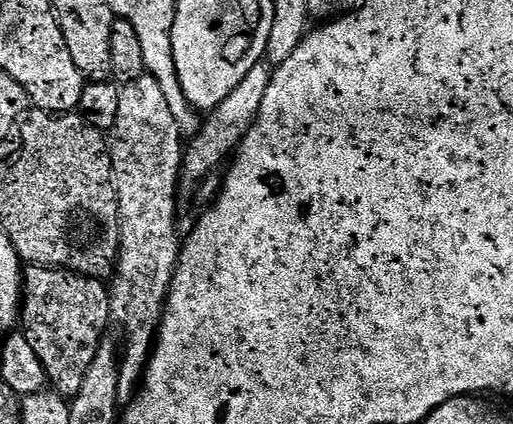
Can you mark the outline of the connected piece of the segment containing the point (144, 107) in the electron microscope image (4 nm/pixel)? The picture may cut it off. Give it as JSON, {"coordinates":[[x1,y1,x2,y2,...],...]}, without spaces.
{"coordinates":[[146,75,128,82,121,89,119,115,107,144,113,159,113,182,117,184,117,206,121,212,121,250,117,256,115,276,111,281,109,316,112,324,121,328,117,399,118,402,128,403,133,400,149,367,149,354,153,351,157,330,161,327,161,314,165,311,165,300,169,298,169,285,177,269,179,252,176,217,183,134,175,123,175,115,171,115,171,107,167,107,167,98,155,78]]}

